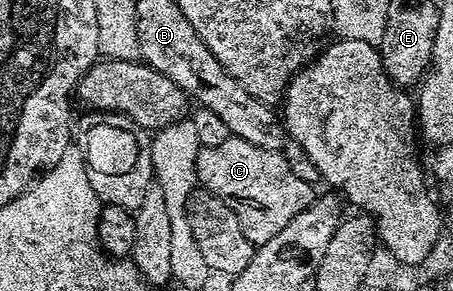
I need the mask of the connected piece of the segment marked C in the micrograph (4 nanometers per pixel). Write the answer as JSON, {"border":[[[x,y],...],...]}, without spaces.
{"border":[[[229,136],[222,144],[201,146],[196,161],[196,181],[205,190],[218,196],[238,216],[242,232],[253,247],[266,244],[278,236],[298,212],[302,212],[314,197],[313,183],[294,176],[291,161],[279,150],[258,148],[241,138]]]}

